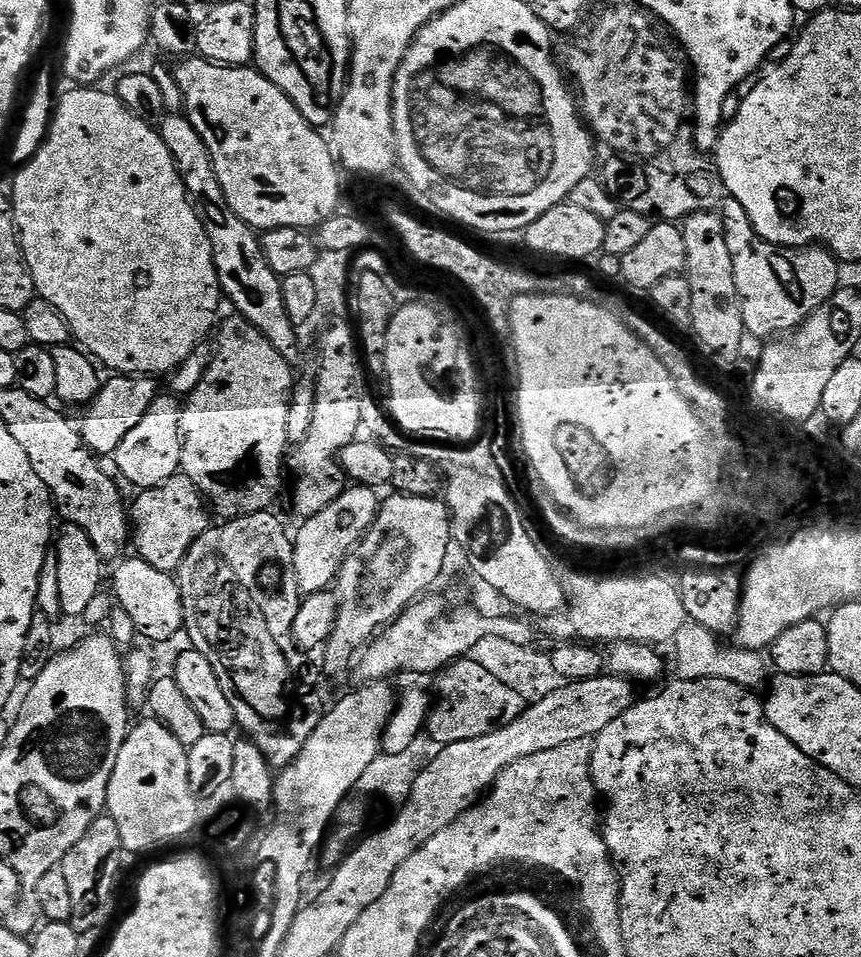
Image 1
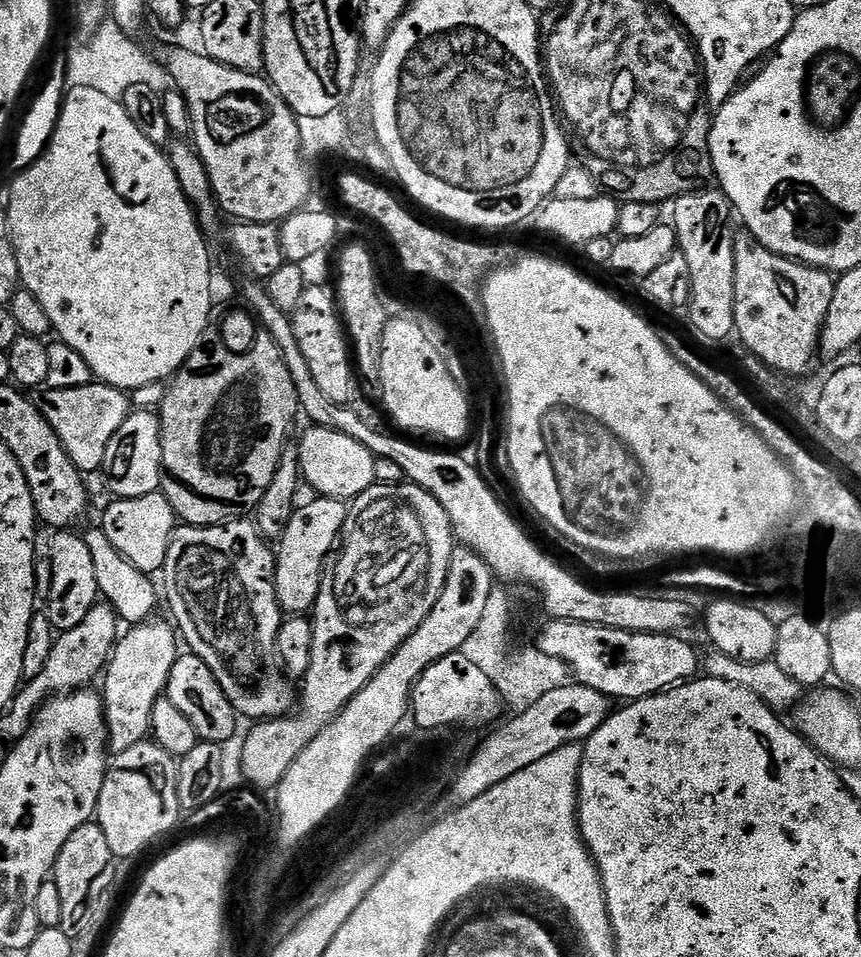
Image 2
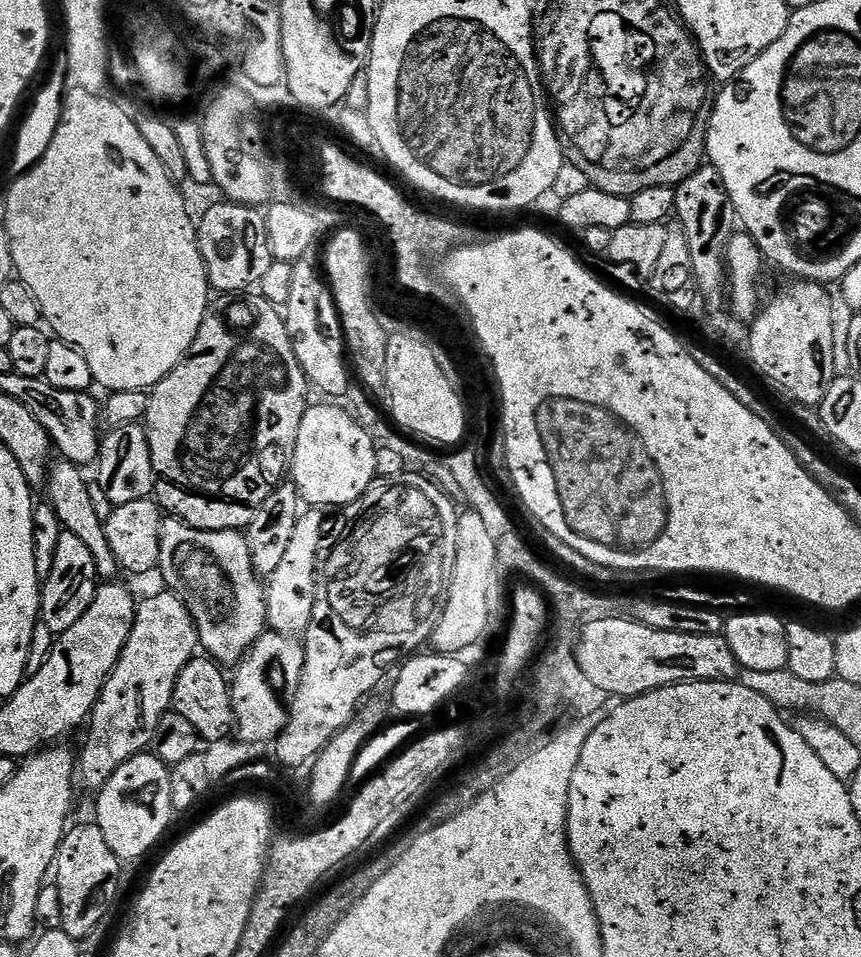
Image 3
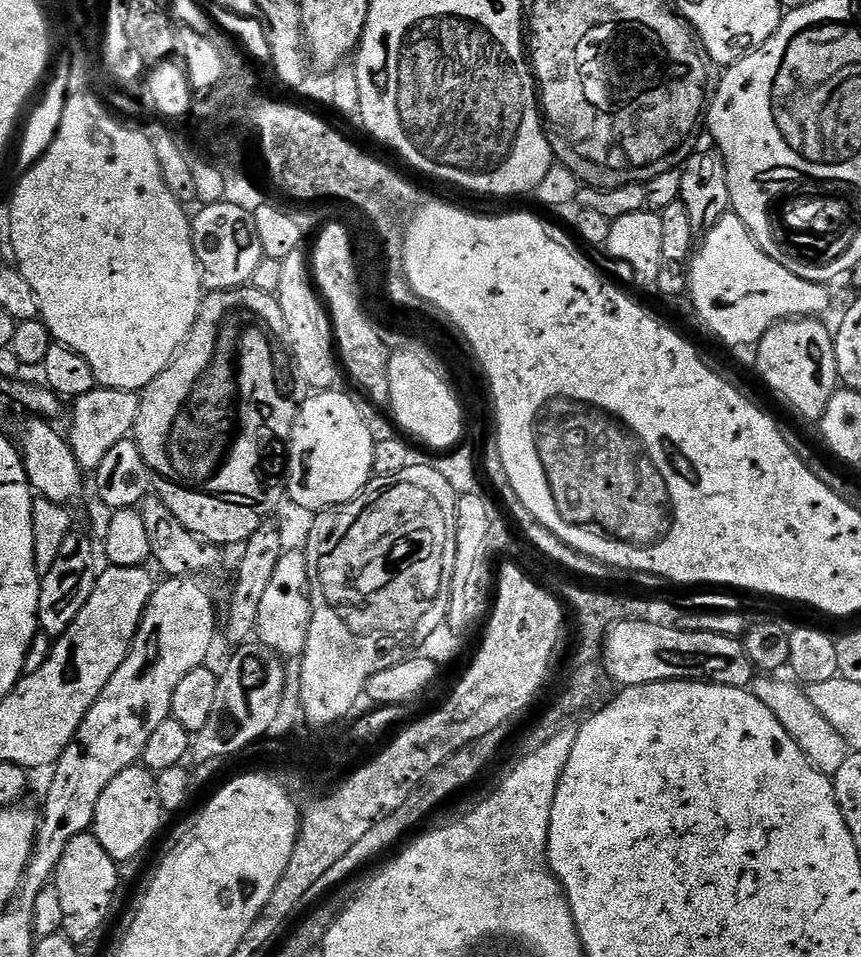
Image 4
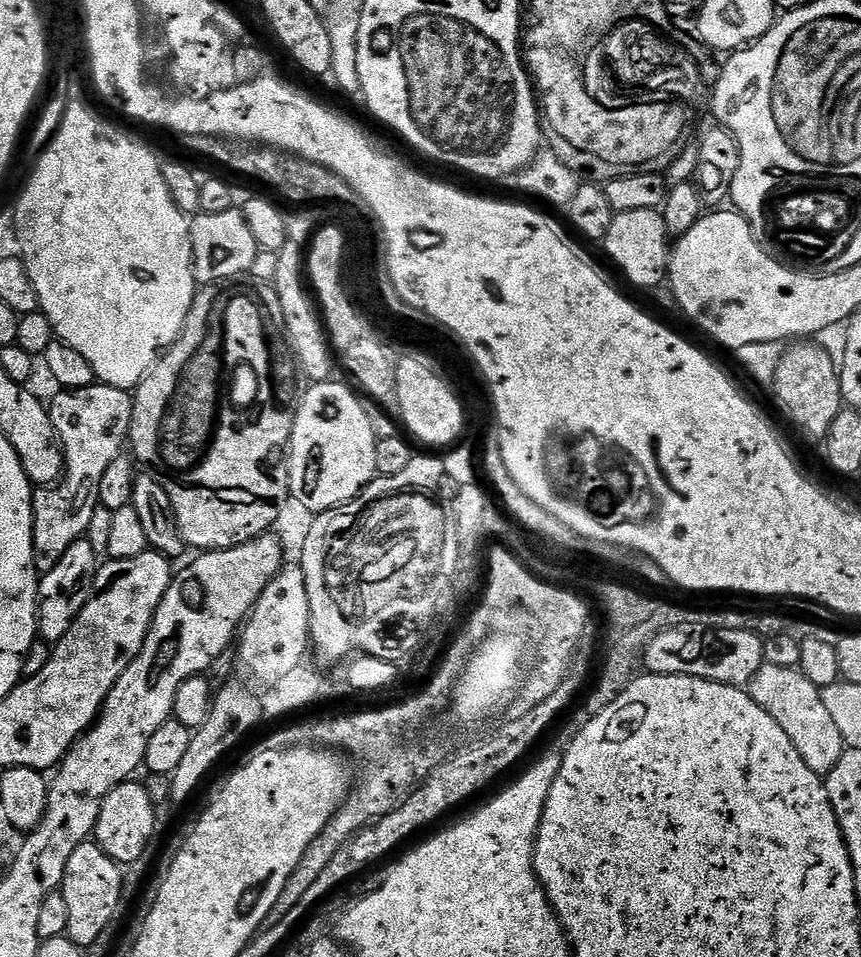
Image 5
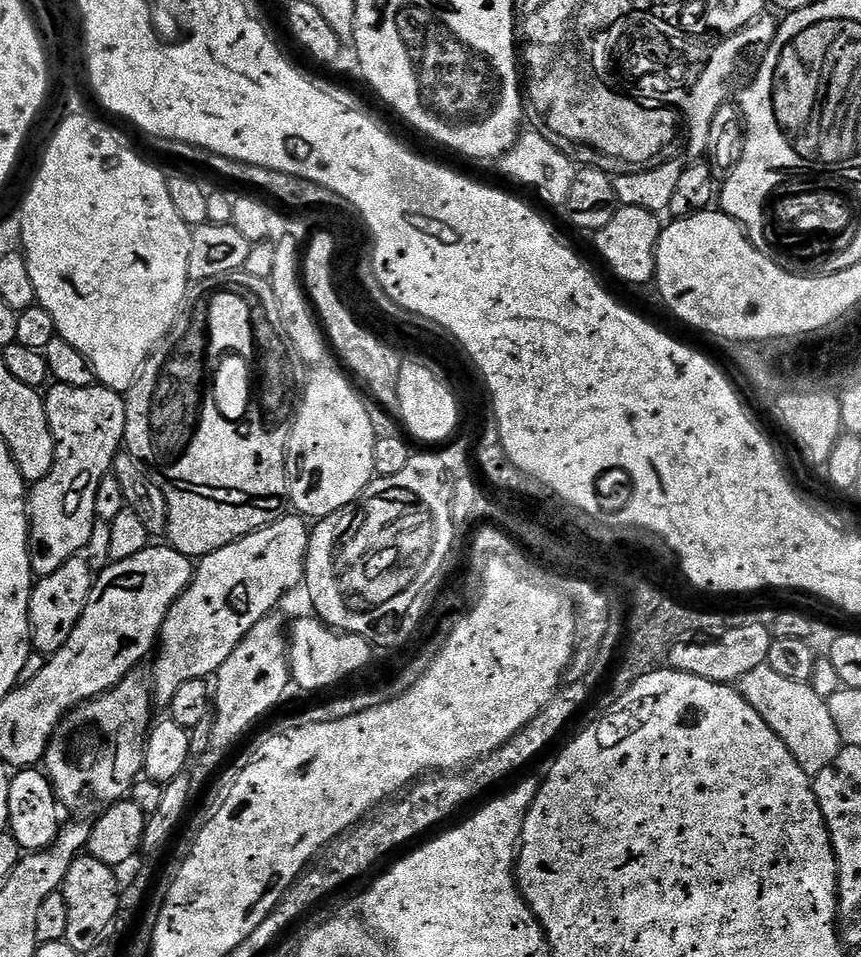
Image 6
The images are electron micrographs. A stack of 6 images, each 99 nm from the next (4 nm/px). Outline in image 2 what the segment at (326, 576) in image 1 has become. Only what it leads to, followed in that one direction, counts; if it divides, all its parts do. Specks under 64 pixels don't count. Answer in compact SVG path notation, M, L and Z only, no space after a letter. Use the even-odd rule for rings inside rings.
M327 498L312 499L316 500L310 501L309 504L301 503L293 511L290 522L278 541L278 555L274 573L276 601L280 604L281 609L288 614L308 614L315 608L316 599L322 587L320 575L323 572L325 575L326 572L324 559L328 555L330 555L329 557L333 555L334 549L345 531L344 523L348 520L349 505L345 501Z

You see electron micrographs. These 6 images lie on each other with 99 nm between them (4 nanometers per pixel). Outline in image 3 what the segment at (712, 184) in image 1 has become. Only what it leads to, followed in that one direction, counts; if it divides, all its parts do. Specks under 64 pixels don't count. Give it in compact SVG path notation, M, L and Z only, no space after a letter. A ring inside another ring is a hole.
M711 99L702 102L702 106L698 110L698 118L694 122L694 130L690 130L690 138L686 138L686 142L682 142L678 146L678 150L674 150L674 154L670 154L670 158L662 158L662 162L658 162L658 166L650 166L641 172L606 170L594 162L590 162L590 158L586 158L578 149L573 147L567 149L567 163L578 166L578 170L582 170L582 174L586 174L589 185L602 190L602 194L614 194L615 196L631 198L640 191L650 190L651 187L676 189L682 182L686 182L686 178L690 178L690 174L694 174L699 168L705 167L708 150L708 123L712 117L712 105L713 101Z

